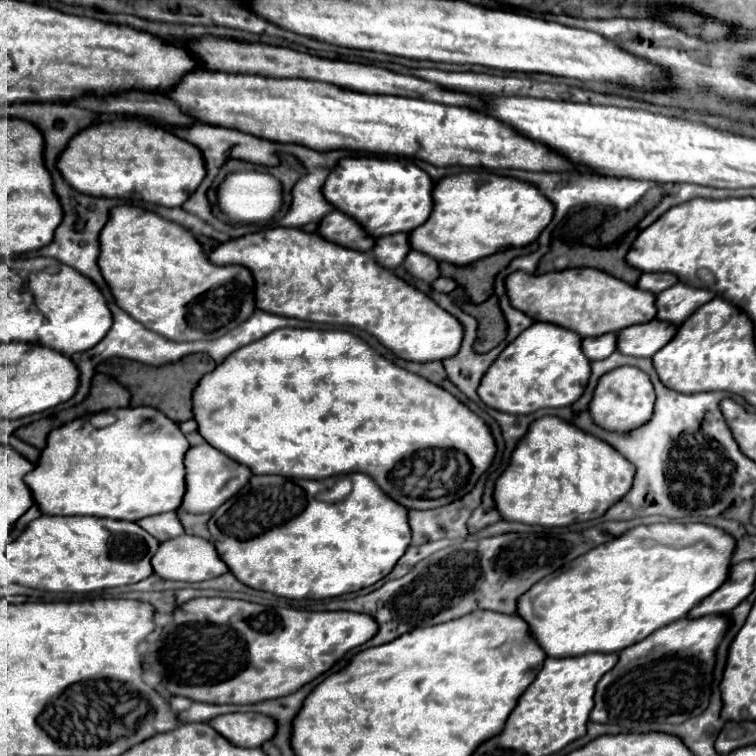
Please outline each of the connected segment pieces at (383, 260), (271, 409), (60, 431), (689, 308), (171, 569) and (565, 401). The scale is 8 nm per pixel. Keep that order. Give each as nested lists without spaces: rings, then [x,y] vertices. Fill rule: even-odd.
[[[399,232],[399,234],[377,238],[377,244],[373,248],[373,256],[381,266],[397,268],[405,260],[409,250],[411,250],[409,234]]]
[[[285,328],[279,332],[271,332],[271,336],[265,336],[263,340],[257,340],[255,344],[249,344],[247,348],[241,348],[239,352],[233,352],[223,360],[213,372],[209,372],[199,386],[195,388],[193,396],[193,414],[199,424],[199,434],[215,448],[219,448],[223,454],[231,456],[233,460],[239,460],[247,468],[251,468],[253,474],[281,474],[291,478],[311,478],[321,480],[337,474],[349,474],[349,472],[365,472],[375,478],[375,482],[387,492],[395,502],[403,504],[405,508],[413,510],[427,510],[427,508],[439,508],[445,504],[451,504],[465,494],[469,494],[477,480],[483,476],[483,472],[491,466],[497,446],[495,438],[491,436],[489,426],[471,412],[463,402],[459,402],[451,392],[439,388],[437,384],[431,384],[419,374],[407,372],[405,368],[393,364],[385,356],[377,354],[367,342],[363,342],[359,336],[347,332],[347,330],[295,330]]]
[[[151,406],[119,408],[113,410],[113,414],[117,416],[117,422],[105,428],[95,428],[89,422],[89,416],[83,416],[51,430],[35,470],[25,476],[35,504],[43,514],[101,516],[137,522],[147,516],[175,512],[181,506],[185,494],[185,454],[191,446],[179,430],[179,424]]]
[[[683,282],[657,294],[657,318],[671,324],[685,322],[699,306],[713,300],[717,294],[703,288],[691,288]]]
[[[177,536],[171,540],[161,542],[159,552],[153,556],[151,566],[155,570],[155,574],[159,574],[165,580],[183,580],[183,582],[201,582],[201,580],[211,580],[217,578],[225,572],[229,572],[227,564],[223,564],[223,560],[219,558],[219,554],[215,552],[215,546],[199,536]]]
[[[535,322],[523,330],[491,364],[477,392],[481,400],[507,414],[531,414],[539,408],[571,406],[587,388],[591,362],[581,350],[581,336],[557,324]]]

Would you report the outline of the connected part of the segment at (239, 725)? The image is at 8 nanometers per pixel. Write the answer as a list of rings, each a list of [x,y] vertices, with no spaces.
[[[235,712],[223,714],[209,722],[221,736],[231,744],[243,748],[259,748],[263,742],[271,740],[277,730],[277,722],[271,716],[257,712]]]

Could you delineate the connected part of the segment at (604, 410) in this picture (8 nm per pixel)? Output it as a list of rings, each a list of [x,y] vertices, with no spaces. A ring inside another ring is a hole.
[[[619,366],[601,376],[595,388],[589,412],[595,424],[611,432],[629,432],[631,428],[637,428],[639,424],[645,424],[651,418],[653,406],[655,406],[655,390],[653,390],[649,376],[639,368]]]

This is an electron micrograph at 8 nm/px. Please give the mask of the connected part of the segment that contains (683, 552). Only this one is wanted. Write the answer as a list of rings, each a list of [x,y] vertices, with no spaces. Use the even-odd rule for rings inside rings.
[[[703,522],[637,526],[623,536],[593,548],[579,560],[565,564],[559,572],[539,580],[539,584],[519,598],[517,612],[523,614],[547,656],[567,658],[587,652],[619,652],[641,642],[655,630],[687,616],[691,608],[715,592],[729,578],[733,550],[735,538],[729,532]],[[645,540],[651,540],[653,546],[645,546]]]

